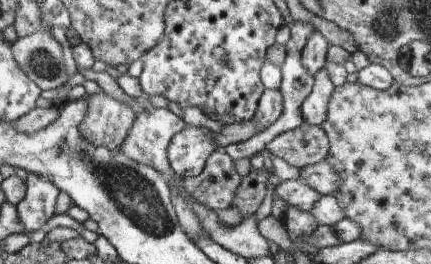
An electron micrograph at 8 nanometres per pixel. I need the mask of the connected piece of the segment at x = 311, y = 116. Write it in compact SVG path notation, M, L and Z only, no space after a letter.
M324 67L315 75L315 86L302 106L305 121L315 126L322 126L328 115L328 104L334 90L337 88L329 71Z

